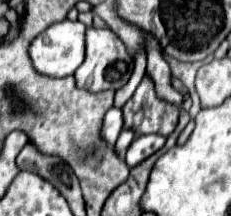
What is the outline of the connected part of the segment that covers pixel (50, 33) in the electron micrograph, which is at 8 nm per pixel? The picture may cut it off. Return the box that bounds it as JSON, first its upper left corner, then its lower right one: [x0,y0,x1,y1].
[29,20,85,78]

